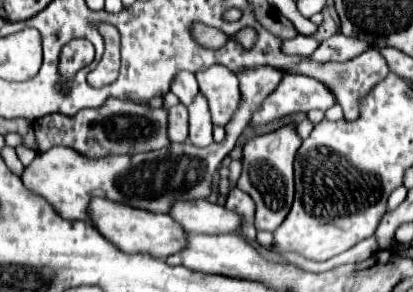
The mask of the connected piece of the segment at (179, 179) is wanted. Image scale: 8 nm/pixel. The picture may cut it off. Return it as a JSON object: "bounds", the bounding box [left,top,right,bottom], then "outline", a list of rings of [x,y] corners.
{"bounds":[21,67,283,223],"outline":[[[253,67],[251,71],[239,71],[243,103],[239,113],[233,115],[231,125],[227,125],[225,139],[221,143],[213,143],[209,147],[195,147],[193,143],[171,143],[159,151],[145,151],[135,155],[109,155],[101,159],[91,159],[69,147],[51,147],[45,153],[39,153],[29,167],[25,167],[21,179],[27,189],[45,197],[53,209],[65,217],[75,221],[91,223],[89,203],[95,197],[105,197],[115,203],[123,203],[129,207],[153,211],[153,213],[169,213],[175,201],[195,201],[207,199],[215,185],[215,175],[225,159],[225,155],[235,147],[237,137],[247,127],[251,111],[263,103],[263,99],[275,91],[283,73],[275,67]]]}

